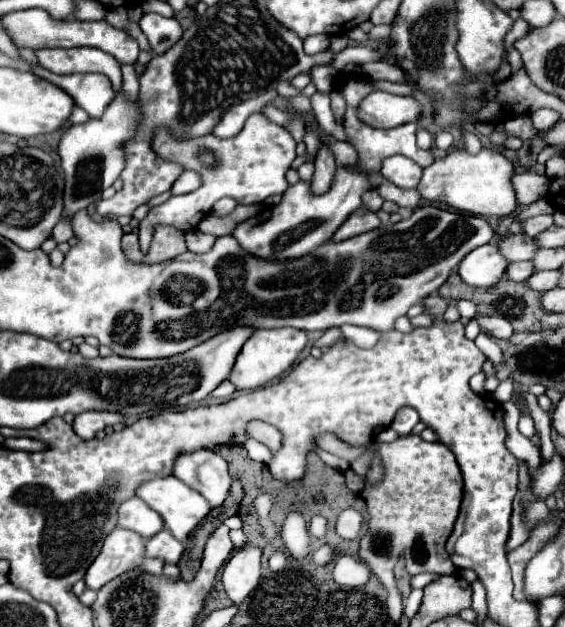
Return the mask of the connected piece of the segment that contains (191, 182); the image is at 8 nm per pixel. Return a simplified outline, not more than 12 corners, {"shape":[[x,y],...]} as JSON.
{"shape":[[183,172],[175,180],[171,194],[189,194],[201,186],[195,172]]}

